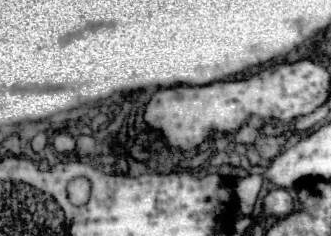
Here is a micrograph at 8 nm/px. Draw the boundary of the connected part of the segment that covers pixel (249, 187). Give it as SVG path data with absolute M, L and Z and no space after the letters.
M248 176L248 178L234 182L234 192L236 192L236 198L238 198L236 212L240 212L244 216L252 214L254 204L256 204L256 194L260 192L260 184L262 184L260 176Z

